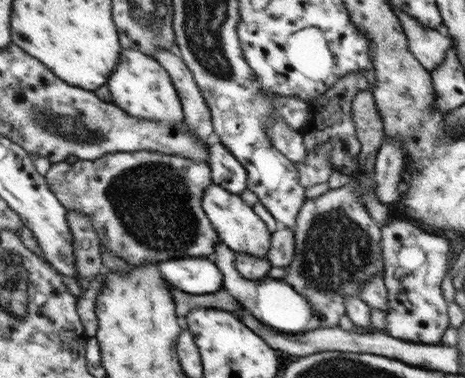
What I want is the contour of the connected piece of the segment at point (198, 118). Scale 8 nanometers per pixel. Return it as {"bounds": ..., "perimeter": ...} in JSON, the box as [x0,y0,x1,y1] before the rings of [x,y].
{"bounds":[152,48,214,144],"perimeter":[[[159,48],[159,50],[155,50],[152,58],[156,59],[158,64],[161,64],[170,75],[183,106],[185,124],[195,134],[197,140],[207,144],[208,135],[214,132],[213,118],[192,72],[176,50]]]}

